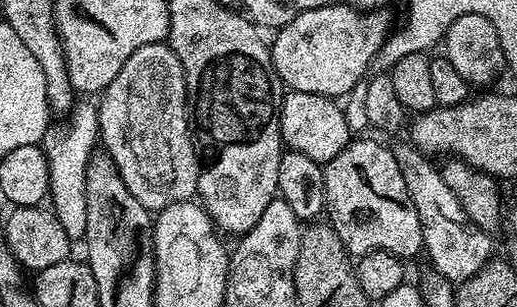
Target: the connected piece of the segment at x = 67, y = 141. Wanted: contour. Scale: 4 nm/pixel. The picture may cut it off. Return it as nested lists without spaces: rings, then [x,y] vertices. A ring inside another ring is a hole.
[[[81,101],[62,119],[65,120],[59,123],[58,121],[54,122],[48,126],[43,135],[41,146],[46,154],[46,159],[49,161],[49,197],[51,202],[53,201],[52,210],[61,221],[66,235],[73,241],[79,241],[86,236],[85,183],[87,181],[88,161],[95,153],[99,141],[98,108],[92,102]]]

